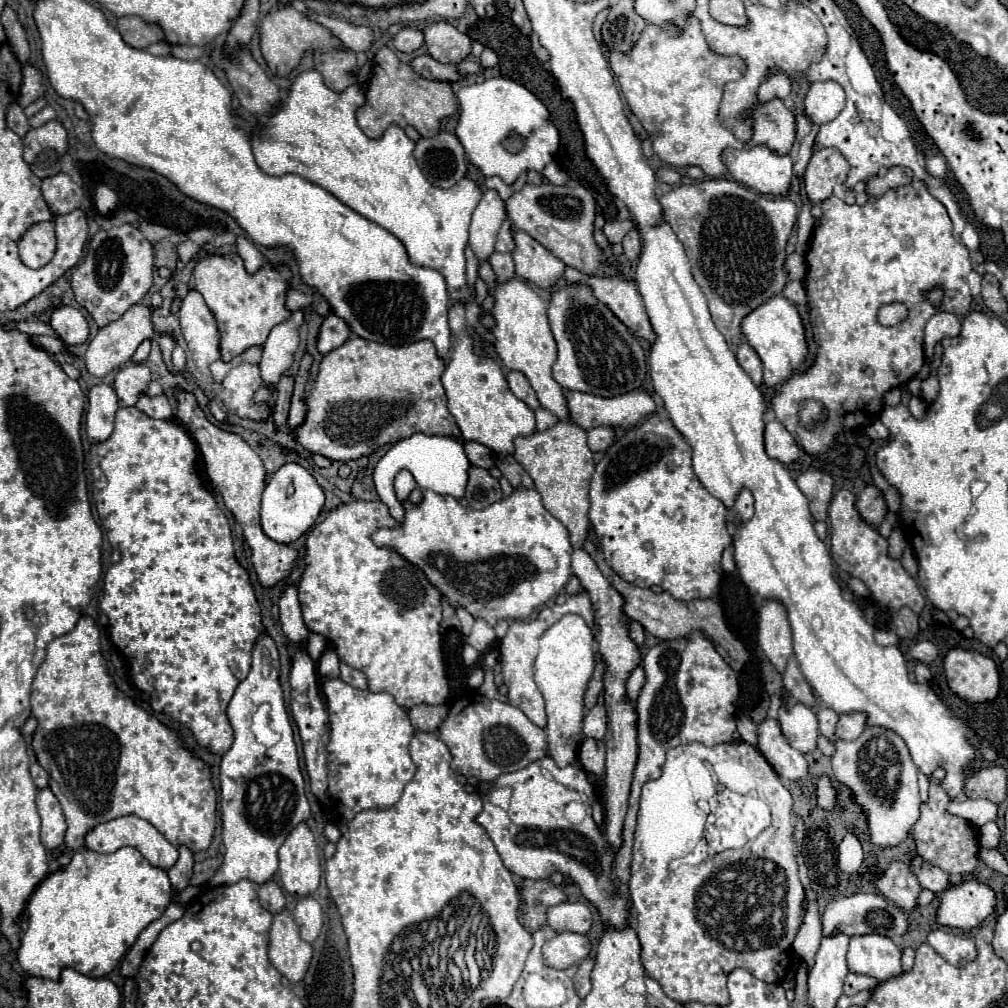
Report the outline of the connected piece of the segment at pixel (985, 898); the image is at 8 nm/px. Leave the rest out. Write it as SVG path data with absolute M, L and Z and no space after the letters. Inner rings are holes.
M978 879L952 885L940 897L942 901L938 907L938 923L956 929L978 927L996 905L994 891Z

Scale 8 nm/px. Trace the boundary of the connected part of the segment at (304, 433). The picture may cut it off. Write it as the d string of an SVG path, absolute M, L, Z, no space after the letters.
M350 337L344 345L330 351L320 361L314 389L310 389L304 399L306 417L302 425L298 425L292 431L292 435L306 451L320 453L340 463L358 459L362 455L370 455L384 443L398 441L414 433L446 435L460 439L456 421L446 407L446 393L440 383L442 371L444 371L444 359L436 355L436 347L428 339L402 347L392 347L376 341L366 341L362 337Z

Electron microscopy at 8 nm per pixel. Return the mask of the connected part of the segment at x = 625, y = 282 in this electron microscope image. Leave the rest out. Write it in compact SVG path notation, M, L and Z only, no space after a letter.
M566 267L564 279L568 283L586 283L592 289L592 295L604 303L634 335L652 343L656 335L648 321L642 297L636 289L636 283L628 277L596 277L586 275L574 267Z

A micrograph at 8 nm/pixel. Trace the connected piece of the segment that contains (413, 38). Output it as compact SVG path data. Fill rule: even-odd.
M412 27L400 29L400 31L396 33L396 37L394 37L394 47L396 47L398 51L404 51L404 53L412 53L412 51L416 51L416 49L422 47L422 45L424 45L422 33L420 33L418 29L412 29Z

